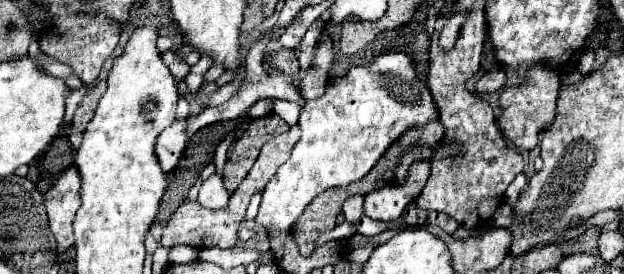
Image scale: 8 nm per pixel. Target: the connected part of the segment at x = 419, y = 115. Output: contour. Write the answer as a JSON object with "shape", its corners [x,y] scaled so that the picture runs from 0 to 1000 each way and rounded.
{"shape":[[[619,190],[619,197],[599,204],[593,234],[561,248],[554,277],[526,292],[522,336],[513,358],[490,365],[481,416],[484,496],[474,518],[465,577],[446,613],[446,628],[420,701],[417,766],[404,818],[410,869],[420,869],[420,861],[429,869],[439,847],[462,847],[503,715],[516,708],[526,686],[554,679],[561,664],[577,657],[580,642],[587,642],[587,628],[593,628],[593,613],[606,591],[615,547],[631,511],[638,511],[651,467],[683,453],[696,431],[702,431],[702,401],[696,387],[689,328],[679,299],[670,292],[667,234],[660,204],[651,190]]]}

